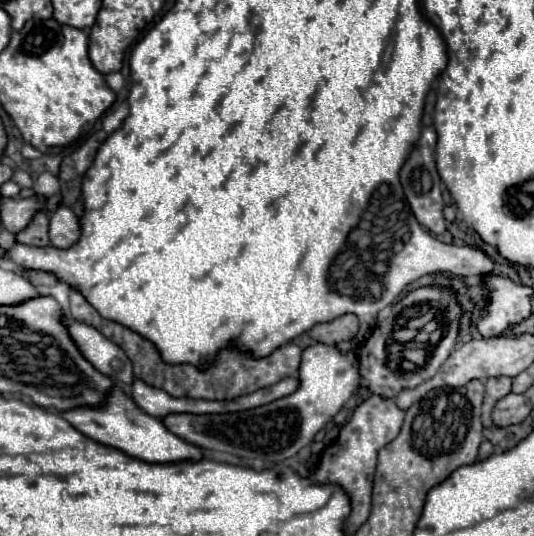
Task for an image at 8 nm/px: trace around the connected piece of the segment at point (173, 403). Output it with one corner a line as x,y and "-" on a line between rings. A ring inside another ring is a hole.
142,380
132,382
132,400
146,414
162,418
174,412
192,412
192,414
224,413
225,405
219,401
192,400
192,398
172,398
168,392
148,386

